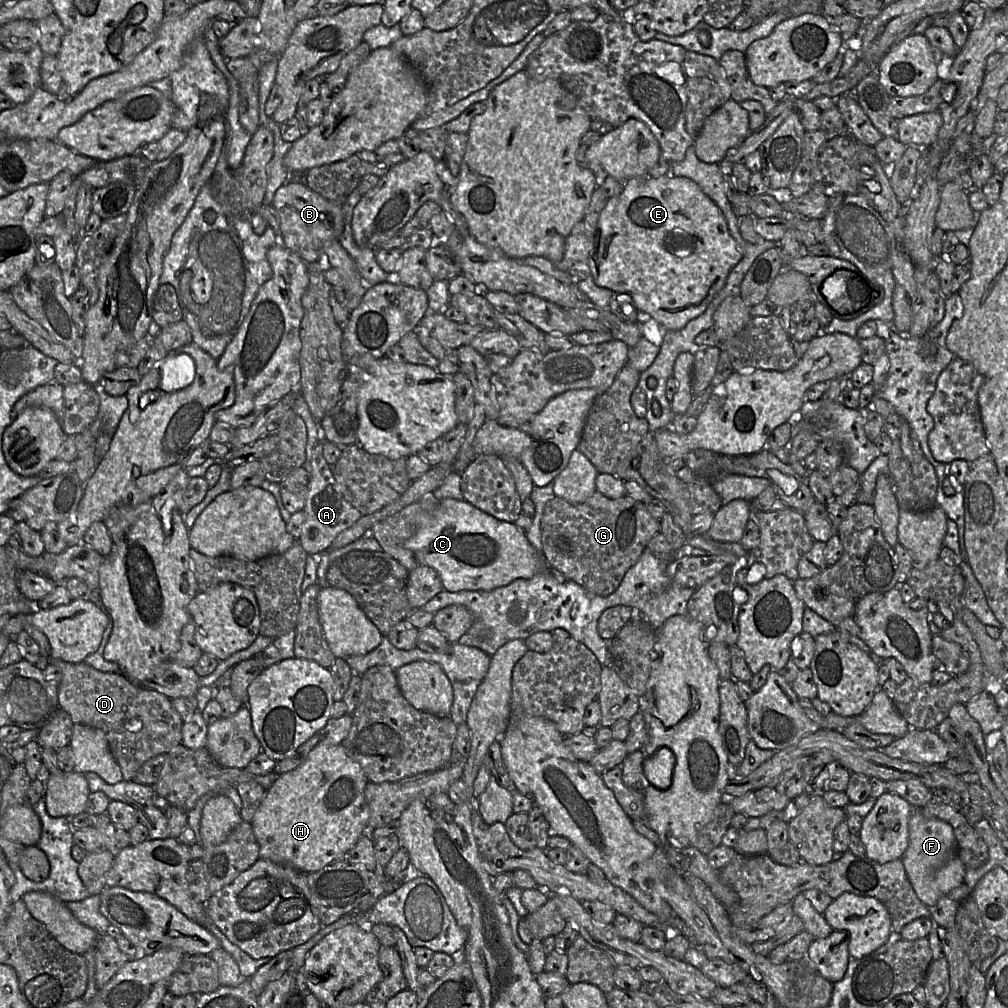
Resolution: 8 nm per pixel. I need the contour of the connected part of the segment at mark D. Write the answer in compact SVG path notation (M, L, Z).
M51 660L50 664L58 666L62 672L58 688L59 708L70 715L74 724L88 725L105 733L123 780L133 781L146 761L169 753L181 743L183 721L171 699L164 694L133 683L122 673L101 672L84 661Z

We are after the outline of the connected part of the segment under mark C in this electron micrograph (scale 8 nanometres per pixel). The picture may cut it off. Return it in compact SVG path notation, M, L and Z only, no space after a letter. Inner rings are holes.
M432 494L420 500L420 525L414 535L404 542L411 550L419 565L435 569L442 581L443 590L458 592L462 590L490 591L507 586L516 579L530 579L548 567L541 552L529 543L525 532L515 523L499 520L473 506L465 500L445 498L435 499Z

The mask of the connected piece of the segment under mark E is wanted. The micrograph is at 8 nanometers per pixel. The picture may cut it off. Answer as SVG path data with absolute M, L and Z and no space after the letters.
M648 176L624 182L622 192L608 199L599 218L589 266L597 286L629 294L652 330L660 334L661 331L680 330L701 315L724 287L730 271L741 258L725 216L698 184L686 177Z

